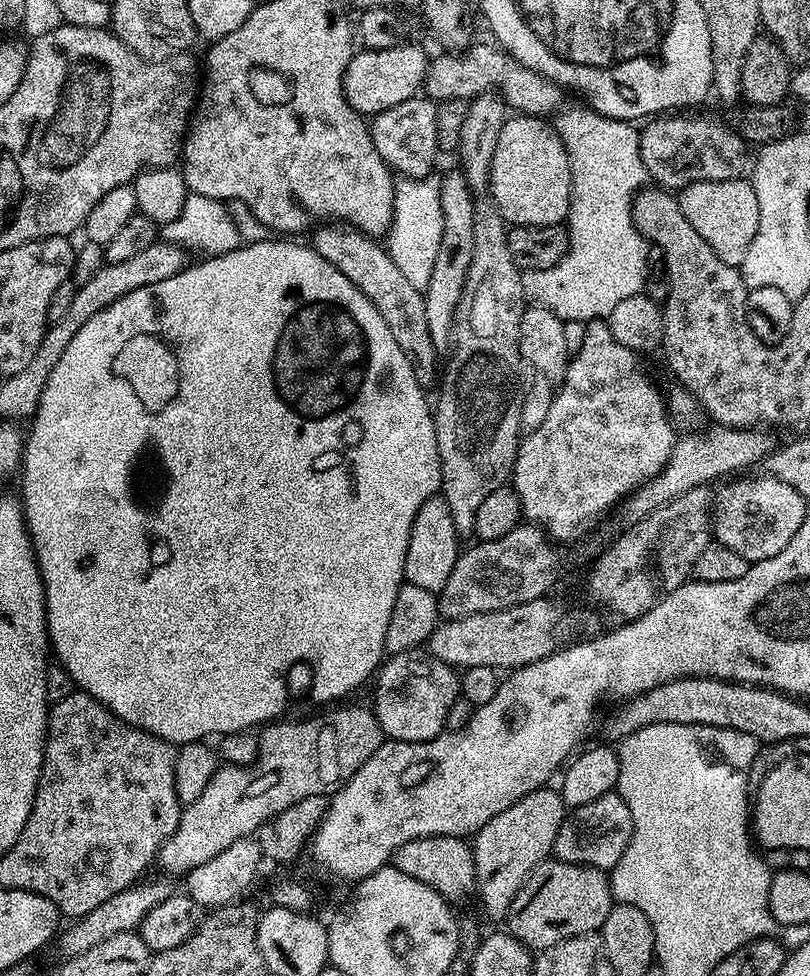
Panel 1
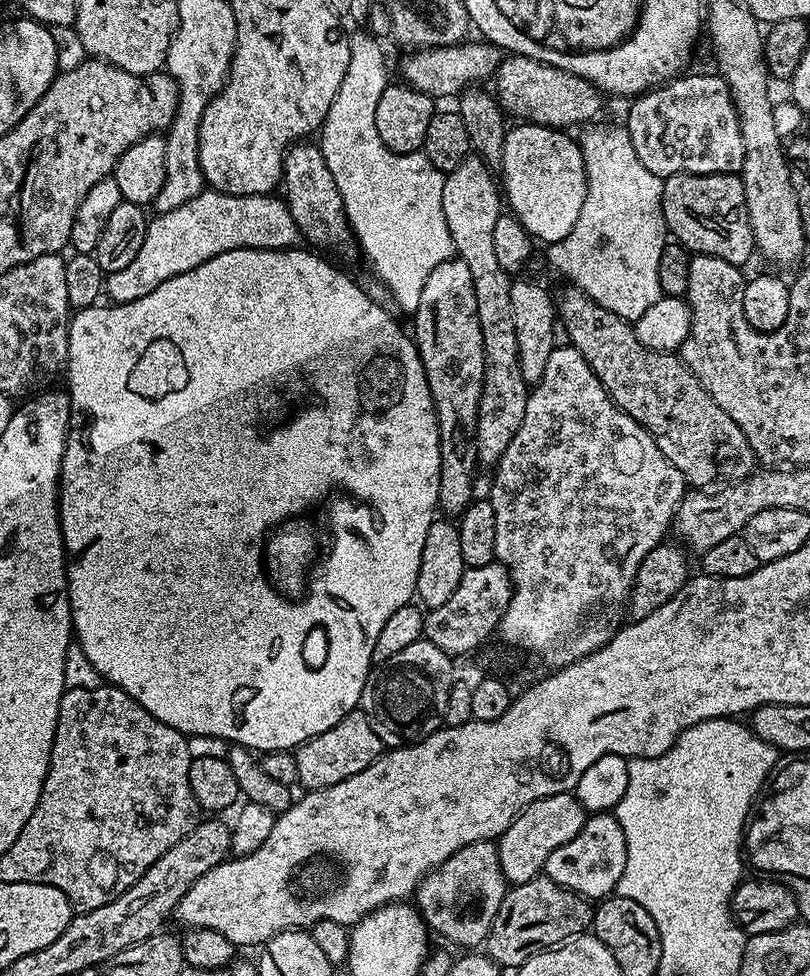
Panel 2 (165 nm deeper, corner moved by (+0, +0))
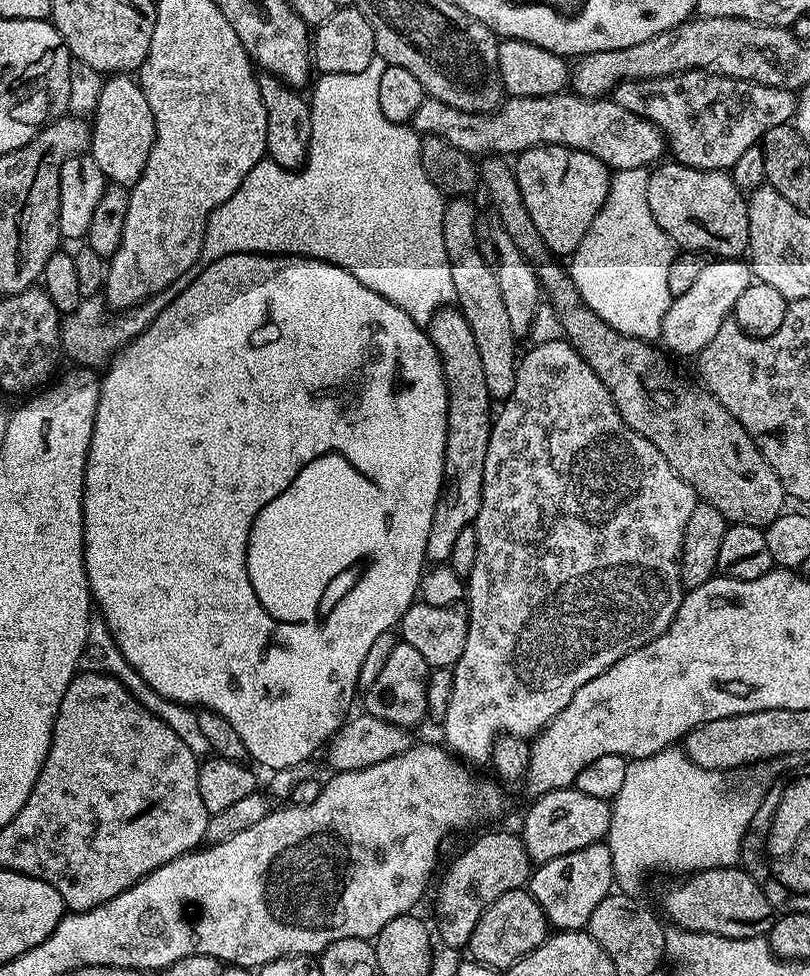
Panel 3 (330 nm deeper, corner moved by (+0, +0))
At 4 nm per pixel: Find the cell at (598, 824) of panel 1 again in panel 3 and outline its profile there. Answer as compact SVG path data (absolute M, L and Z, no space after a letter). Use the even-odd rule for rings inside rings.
M601 842L582 846L582 850L574 850L570 854L562 854L562 858L554 858L550 862L539 865L533 871L527 885L527 891L544 908L549 925L556 930L580 930L585 927L598 907L598 902L613 891L612 859L607 843Z

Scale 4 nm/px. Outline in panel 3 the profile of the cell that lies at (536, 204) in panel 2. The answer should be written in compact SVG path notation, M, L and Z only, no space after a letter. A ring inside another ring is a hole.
M543 144L519 153L514 160L514 171L518 190L522 190L522 202L526 202L530 219L538 234L542 234L549 253L571 257L606 202L610 170L594 154Z

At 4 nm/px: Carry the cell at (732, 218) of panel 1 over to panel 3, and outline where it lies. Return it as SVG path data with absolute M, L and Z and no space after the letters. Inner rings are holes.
M660 162L649 171L648 185L646 186L646 202L650 202L650 214L654 214L654 222L672 239L677 249L689 252L709 252L713 258L740 258L748 251L748 239L750 238L750 226L748 225L748 201L745 195L736 187L731 175L727 171L702 170L701 168L687 168L685 164L675 162Z

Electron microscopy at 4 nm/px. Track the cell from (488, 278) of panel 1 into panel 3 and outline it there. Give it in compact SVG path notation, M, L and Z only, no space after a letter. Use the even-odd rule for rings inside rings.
M452 198L445 203L442 238L446 238L446 254L452 267L450 278L454 278L455 303L468 325L472 327L474 342L478 342L482 370L486 370L486 390L492 395L493 401L503 402L514 390L518 337L514 334L514 330L510 330L510 314L506 314L506 306L502 302L502 290L498 286L495 267L488 264L478 250L476 237L478 209L470 201L468 198Z

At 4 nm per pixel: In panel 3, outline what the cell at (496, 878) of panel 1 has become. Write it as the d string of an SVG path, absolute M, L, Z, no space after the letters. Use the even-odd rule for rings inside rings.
M574 786L550 790L544 796L535 797L531 803L524 816L524 825L518 828L518 835L533 865L562 858L562 854L582 850L582 846L601 843L610 830L611 803L602 798L590 798L590 794L582 794L582 790Z

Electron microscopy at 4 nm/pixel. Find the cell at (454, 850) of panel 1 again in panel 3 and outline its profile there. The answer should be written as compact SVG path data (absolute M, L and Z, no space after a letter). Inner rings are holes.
M488 832L480 836L448 869L440 880L440 889L436 892L436 928L438 940L448 948L463 949L470 942L470 934L474 934L474 926L478 926L478 918L482 918L484 911L489 908L502 894L511 888L524 888L527 885L534 865L526 854L526 846L520 841L519 835L512 832Z

